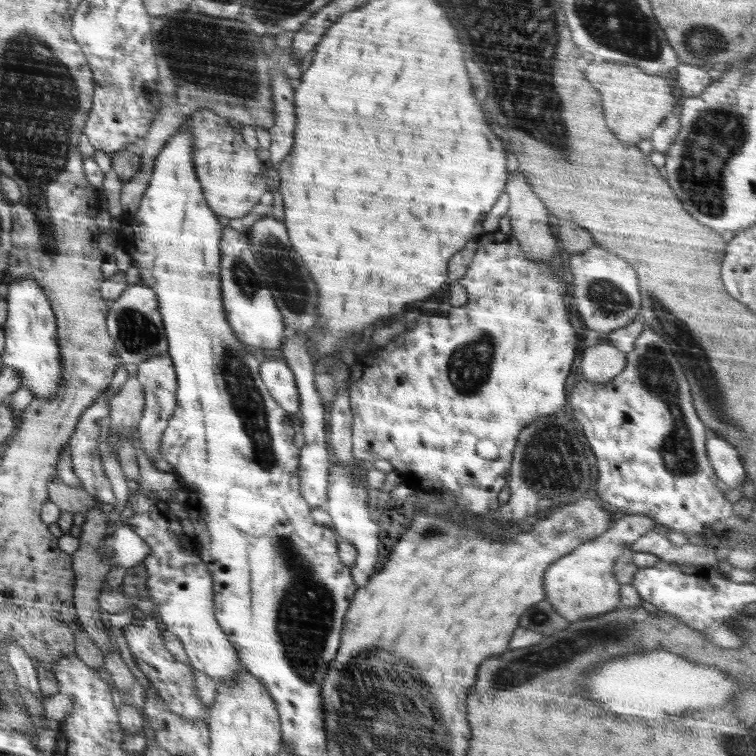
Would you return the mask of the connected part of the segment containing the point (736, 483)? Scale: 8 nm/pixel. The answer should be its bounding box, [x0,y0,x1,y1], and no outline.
[705,429,747,489]

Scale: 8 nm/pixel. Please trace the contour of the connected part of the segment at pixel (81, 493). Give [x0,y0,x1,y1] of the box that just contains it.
[48,478,98,515]

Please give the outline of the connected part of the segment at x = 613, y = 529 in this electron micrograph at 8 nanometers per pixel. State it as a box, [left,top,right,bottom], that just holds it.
[544,514,656,623]

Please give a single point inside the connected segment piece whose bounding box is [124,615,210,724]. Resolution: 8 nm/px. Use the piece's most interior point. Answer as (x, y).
(173, 679)

